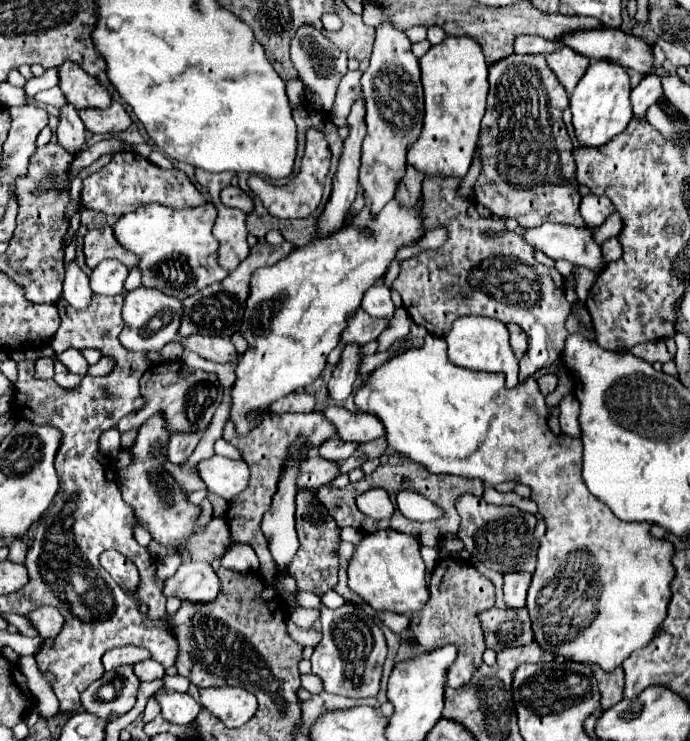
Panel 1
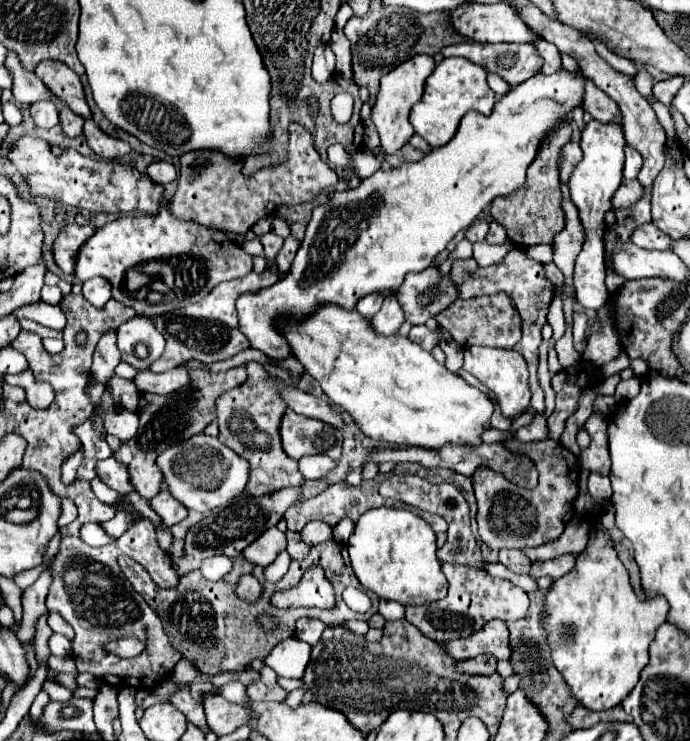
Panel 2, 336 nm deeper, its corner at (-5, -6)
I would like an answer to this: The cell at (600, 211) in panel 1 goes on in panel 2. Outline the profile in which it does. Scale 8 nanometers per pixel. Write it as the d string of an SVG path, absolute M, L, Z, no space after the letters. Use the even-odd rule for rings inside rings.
M647 222L647 226L639 226L639 230L631 234L631 242L645 250L669 250L673 244L673 240L651 222Z

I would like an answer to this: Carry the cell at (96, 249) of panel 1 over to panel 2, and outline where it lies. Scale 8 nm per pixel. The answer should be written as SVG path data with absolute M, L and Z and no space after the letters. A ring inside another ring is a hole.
M69 224L61 230L61 234L53 244L53 254L55 262L65 274L75 274L75 258L81 246L87 242L87 238L93 234L95 234L93 226L79 226L79 224Z

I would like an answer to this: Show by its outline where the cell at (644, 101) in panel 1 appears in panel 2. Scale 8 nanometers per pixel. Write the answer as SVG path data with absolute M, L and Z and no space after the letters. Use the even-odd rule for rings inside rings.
M631 146L625 148L625 168L623 178L637 178L643 164L643 156L637 150L631 150Z

